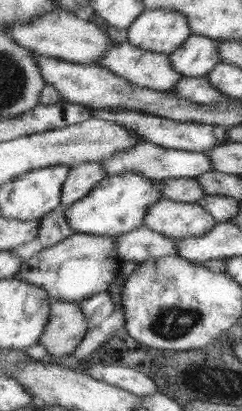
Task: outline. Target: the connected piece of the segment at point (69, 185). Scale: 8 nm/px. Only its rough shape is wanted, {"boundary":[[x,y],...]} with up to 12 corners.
{"boundary":[[100,162],[70,166],[62,204],[78,201],[105,179]]}

